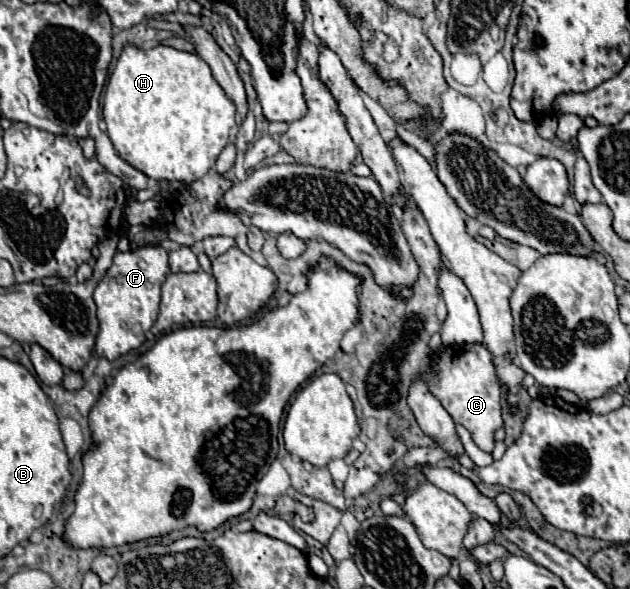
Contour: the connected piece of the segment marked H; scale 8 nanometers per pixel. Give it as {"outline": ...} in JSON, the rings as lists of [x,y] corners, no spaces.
{"outline":[[[126,46],[124,52],[120,54],[118,58],[118,64],[108,80],[108,86],[106,86],[106,96],[104,96],[104,108],[102,108],[102,114],[104,114],[104,122],[108,126],[108,136],[118,152],[118,156],[122,160],[126,160],[130,166],[134,166],[136,170],[140,170],[142,174],[146,174],[148,178],[154,178],[154,180],[166,180],[166,182],[184,182],[184,184],[192,184],[196,180],[200,180],[212,166],[214,166],[214,160],[218,158],[218,154],[224,150],[224,146],[230,142],[230,130],[232,126],[236,124],[236,106],[232,104],[232,100],[228,100],[228,96],[224,94],[224,90],[220,88],[220,84],[214,80],[212,72],[210,72],[210,66],[198,56],[198,54],[192,54],[192,52],[180,52],[180,50],[174,50],[170,46],[154,46],[150,50],[140,50],[136,46]]]}

